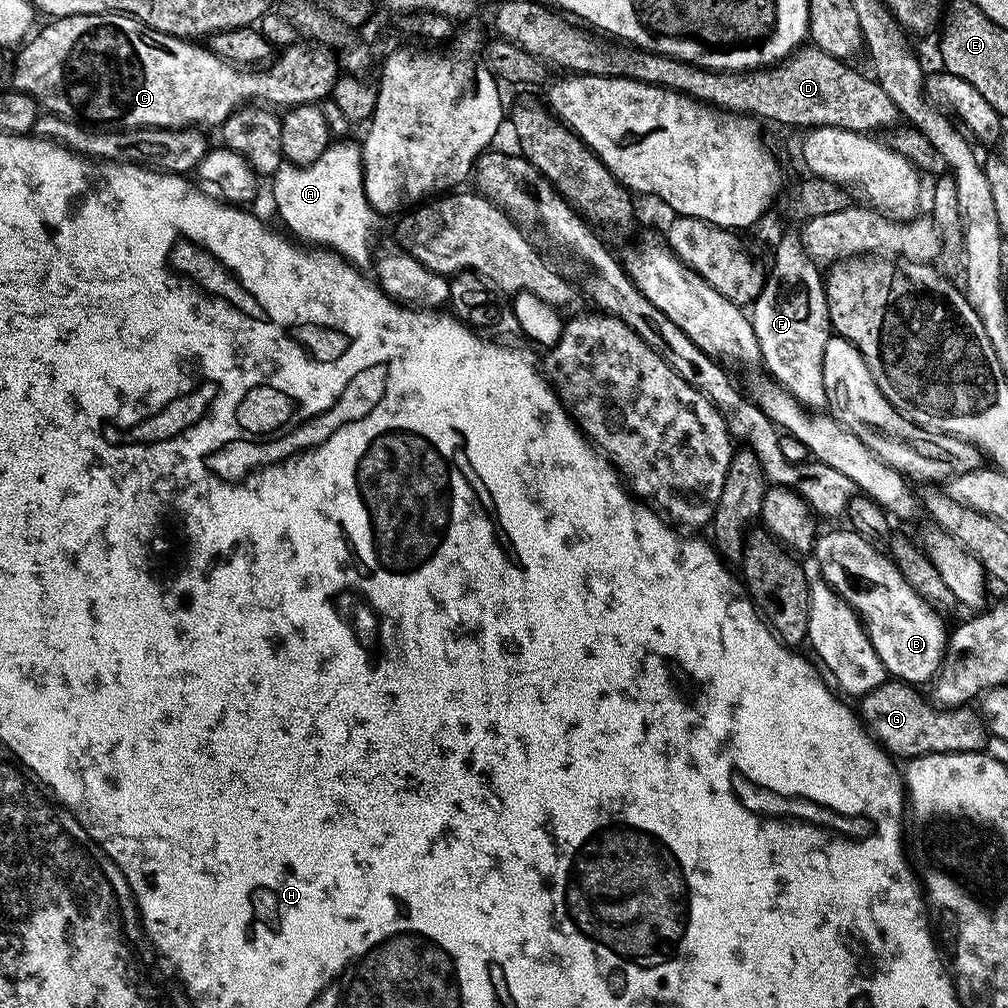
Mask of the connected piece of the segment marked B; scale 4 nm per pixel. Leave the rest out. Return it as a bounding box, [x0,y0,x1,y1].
[814,526,950,686]

